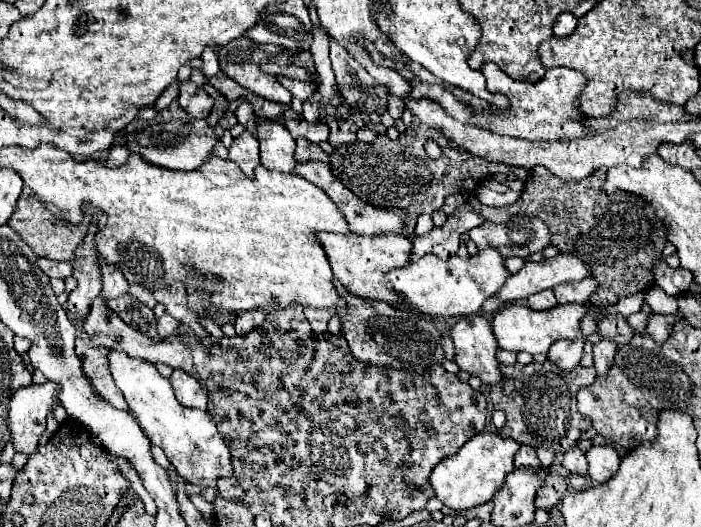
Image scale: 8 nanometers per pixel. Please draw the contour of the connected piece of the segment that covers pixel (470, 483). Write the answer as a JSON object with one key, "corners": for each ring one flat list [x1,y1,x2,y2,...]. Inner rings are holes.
{"corners":[[482,432,472,436,456,454,444,458,430,474,430,484,440,498,452,510,468,510,490,502,492,496,504,486,504,478,514,470,512,458,520,448,512,438,500,438,494,432]]}

